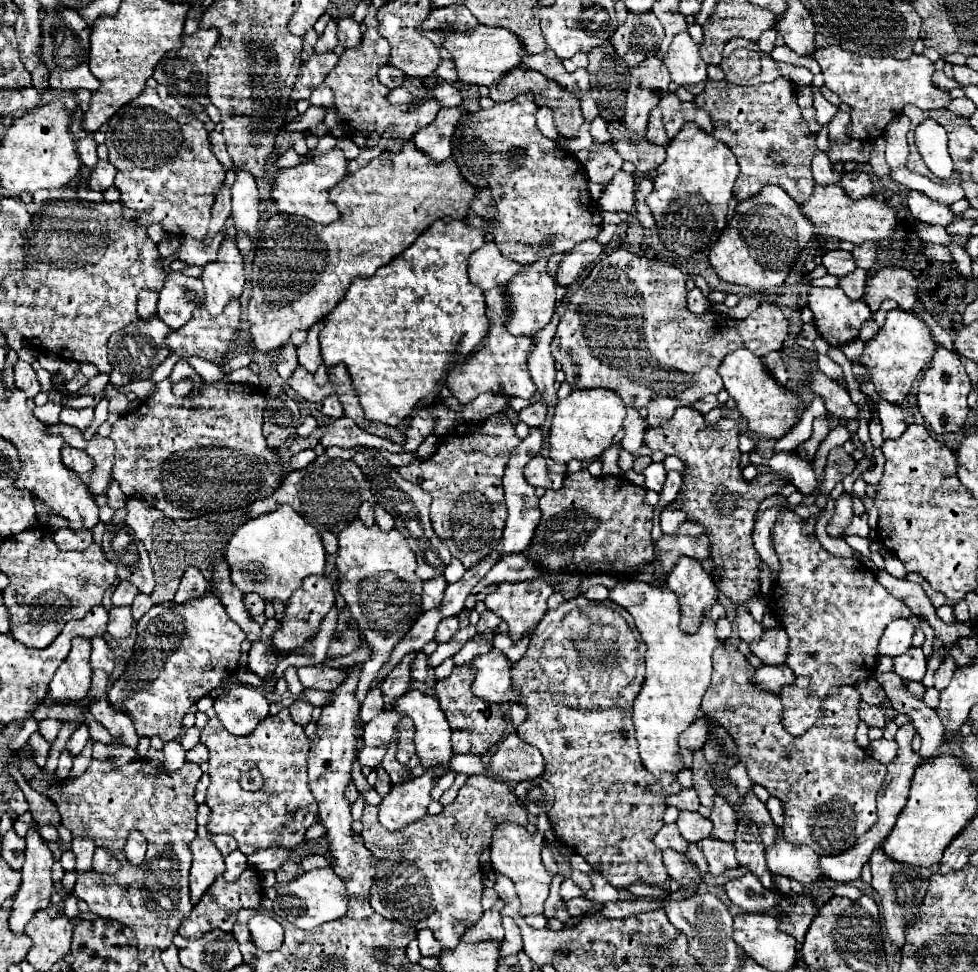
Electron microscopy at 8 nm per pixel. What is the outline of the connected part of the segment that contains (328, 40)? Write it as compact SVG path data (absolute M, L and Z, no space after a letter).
M330 21L326 25L324 33L318 37L318 41L314 45L314 51L316 53L326 53L326 51L332 51L336 45L338 45L338 39L336 39L336 21Z

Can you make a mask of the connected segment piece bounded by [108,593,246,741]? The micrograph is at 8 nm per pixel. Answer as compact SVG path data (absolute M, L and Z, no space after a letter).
M214 593L184 605L174 601L154 605L138 621L136 629L134 659L128 661L122 677L108 689L108 701L132 719L138 737L156 735L162 741L172 741L180 735L182 719L192 705L236 671L246 633L228 617Z

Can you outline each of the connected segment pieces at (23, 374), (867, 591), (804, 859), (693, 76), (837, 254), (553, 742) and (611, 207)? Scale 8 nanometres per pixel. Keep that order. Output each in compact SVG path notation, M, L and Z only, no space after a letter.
M18 359L14 367L14 380L16 387L22 389L30 399L40 393L40 383L31 364Z
M792 511L778 517L774 525L774 549L780 561L780 573L770 597L770 613L780 621L790 639L786 665L794 671L794 685L782 687L782 725L794 737L806 733L822 715L822 705L832 687L854 685L876 673L878 641L886 625L894 619L908 619L912 611L896 597L892 597L876 579L876 575L858 559L842 559L830 555L816 537L800 533L804 519Z
M778 833L778 841L774 841L774 845L766 847L766 863L774 875L796 879L804 887L810 887L812 881L822 877L818 855L810 847L790 845L782 833Z
M688 31L674 37L670 49L662 55L664 65L670 69L670 77L676 85L692 85L706 81L706 63L700 59L698 45Z
M840 249L838 251L828 251L822 257L822 267L834 277L844 277L850 271L856 269L856 265L852 261L852 255L848 251L840 251Z
M578 595L545 613L530 639L528 651L512 667L512 681L520 689L522 707L528 711L528 719L518 725L516 733L526 743L540 749L546 761L544 779L556 789L554 805L548 811L552 829L560 843L572 847L588 863L602 865L602 875L616 889L624 889L634 881L648 881L652 885L666 881L668 875L662 863L662 851L652 839L664 825L662 817L668 807L668 793L680 789L674 775L670 775L670 785L666 785L642 767L632 725L632 703L636 697L618 697L620 691L634 681L640 659L640 643L633 628L632 616L612 601L594 603Z
M623 170L618 171L600 195L598 205L602 211L630 213L634 209L634 175Z

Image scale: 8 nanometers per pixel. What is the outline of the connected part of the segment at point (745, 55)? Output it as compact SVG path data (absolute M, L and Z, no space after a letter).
M732 39L724 47L722 71L726 75L726 81L748 87L770 83L778 75L788 77L798 87L806 87L814 77L806 67L792 67L774 61L770 55L762 53L754 41L748 39Z

